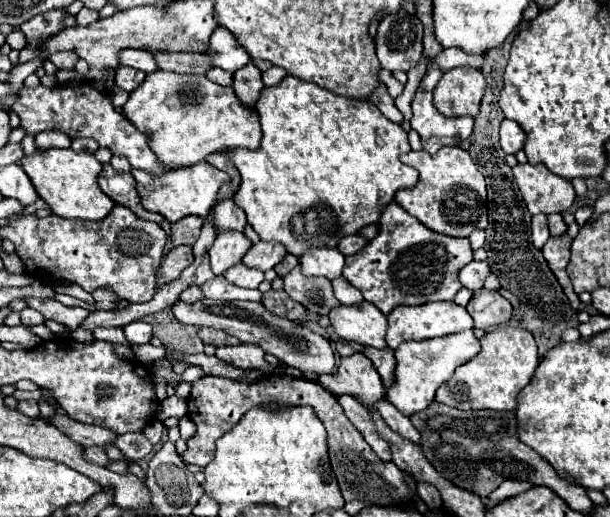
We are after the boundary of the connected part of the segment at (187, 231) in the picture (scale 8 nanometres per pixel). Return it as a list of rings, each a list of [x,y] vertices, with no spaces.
[[[186,216],[178,222],[174,222],[172,224],[172,234],[170,234],[172,246],[182,246],[182,244],[192,246],[200,236],[202,224],[204,224],[202,216]]]

